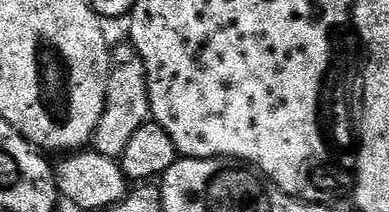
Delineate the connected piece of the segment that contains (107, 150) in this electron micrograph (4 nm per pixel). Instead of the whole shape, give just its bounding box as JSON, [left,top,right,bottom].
[92,45,150,160]

